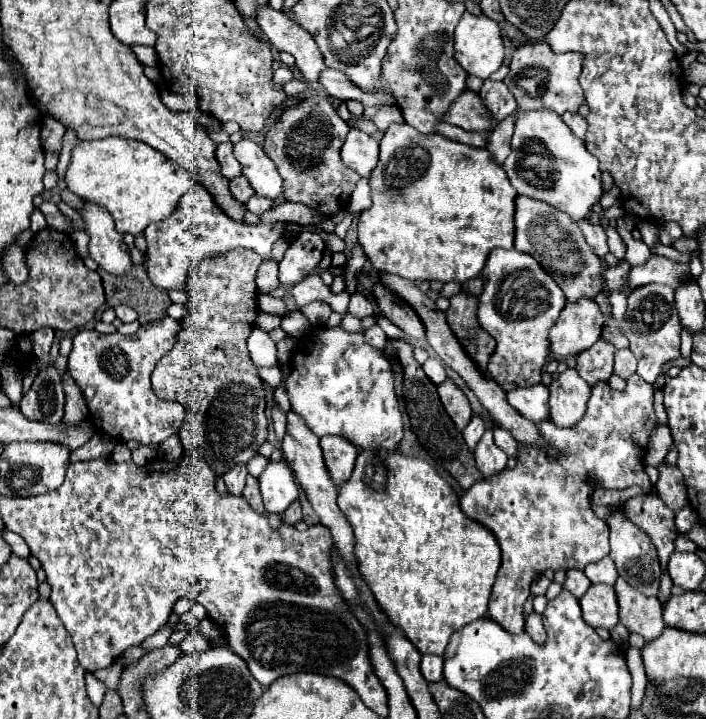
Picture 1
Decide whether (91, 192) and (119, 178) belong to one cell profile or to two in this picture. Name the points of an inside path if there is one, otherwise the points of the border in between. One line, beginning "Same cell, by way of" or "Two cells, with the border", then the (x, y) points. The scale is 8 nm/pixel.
Same cell, by way of (107, 191)

